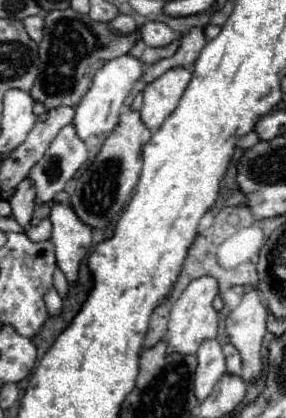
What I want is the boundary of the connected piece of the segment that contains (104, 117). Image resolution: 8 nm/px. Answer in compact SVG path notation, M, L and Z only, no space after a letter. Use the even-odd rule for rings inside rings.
M119 56L115 60L109 60L97 74L95 74L95 80L91 84L91 88L87 90L87 94L83 96L83 100L75 106L75 118L73 118L73 124L75 124L75 130L77 130L77 136L87 140L89 136L101 136L101 134L109 134L117 122L119 122L119 114L121 114L121 108L123 108L123 102L125 98L129 96L133 84L141 78L143 74L143 62L137 60L135 56Z

